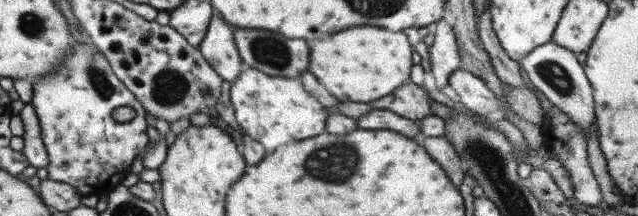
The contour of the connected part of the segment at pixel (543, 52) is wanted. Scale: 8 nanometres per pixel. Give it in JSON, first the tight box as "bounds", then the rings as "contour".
{"bounds":[519,42,596,139],"contour":[[[547,42],[529,52],[519,63],[527,72],[529,80],[545,94],[553,106],[561,109],[565,115],[569,115],[569,120],[573,120],[573,124],[577,124],[585,134],[585,138],[589,139],[591,124],[596,120],[593,87],[583,66],[577,60],[577,54],[563,46]]]}

